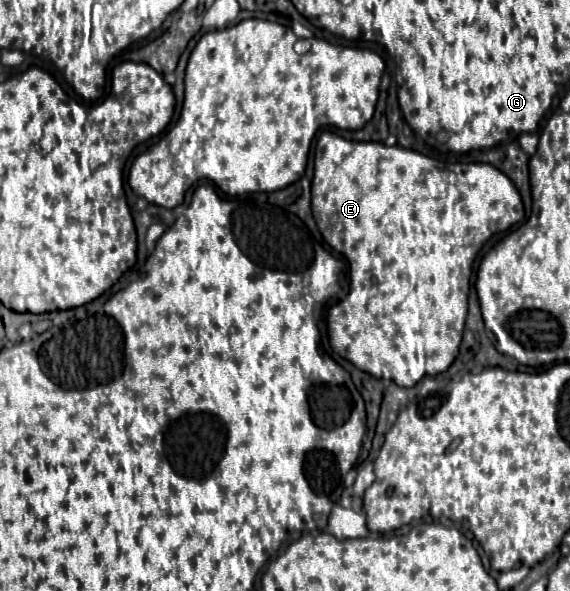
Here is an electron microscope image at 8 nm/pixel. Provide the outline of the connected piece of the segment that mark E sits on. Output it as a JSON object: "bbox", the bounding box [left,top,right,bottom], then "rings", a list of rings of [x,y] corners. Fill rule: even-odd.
{"bbox":[312,131,524,387],"rings":[[[322,131],[318,141],[316,141],[316,151],[314,151],[314,179],[312,179],[312,213],[314,219],[318,223],[318,229],[324,237],[324,241],[334,247],[336,251],[340,251],[348,263],[350,263],[350,291],[348,295],[330,307],[326,323],[328,323],[328,339],[330,339],[330,347],[334,349],[334,353],[338,353],[340,357],[348,359],[352,365],[356,365],[360,371],[366,371],[378,379],[386,377],[392,379],[394,383],[398,383],[400,387],[412,387],[416,385],[426,373],[428,375],[438,375],[442,371],[446,371],[452,361],[458,355],[458,347],[462,341],[462,331],[464,331],[464,321],[466,321],[466,313],[468,313],[468,283],[470,283],[470,273],[472,273],[472,263],[480,251],[480,247],[498,231],[506,231],[512,225],[520,223],[524,219],[524,207],[522,207],[522,199],[520,193],[516,191],[516,187],[512,185],[512,181],[496,167],[488,165],[488,163],[442,163],[436,159],[430,159],[418,151],[412,149],[404,149],[404,147],[386,147],[384,143],[376,143],[376,141],[348,141],[332,131]],[[338,231],[342,233],[342,239],[338,243]],[[368,233],[368,241],[366,245],[358,247],[360,241],[366,237]],[[370,291],[374,299],[368,301]]]}

